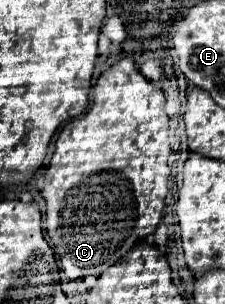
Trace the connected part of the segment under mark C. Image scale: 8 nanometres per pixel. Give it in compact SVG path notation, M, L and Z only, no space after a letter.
M123 56L121 60L117 60L109 70L105 70L97 84L93 86L93 104L91 104L91 110L81 118L75 118L71 122L67 122L63 126L63 130L59 132L57 136L57 142L55 142L55 152L53 152L53 158L51 158L51 164L45 168L45 186L43 186L43 198L45 198L45 204L47 204L47 212L45 212L45 230L51 238L51 246L59 258L59 268L65 272L65 278L67 280L75 280L75 278L85 278L89 274L93 276L99 276L99 272L121 260L121 256L125 256L129 252L129 248L133 244L137 244L137 240L145 240L149 234L155 232L161 216L163 216L163 206L165 206L165 196L167 196L167 180L169 180L169 154L171 154L171 148L169 148L169 116L163 112L163 104L165 104L165 96L159 88L155 88L155 84L151 80L147 80L135 66L133 58L131 56Z

